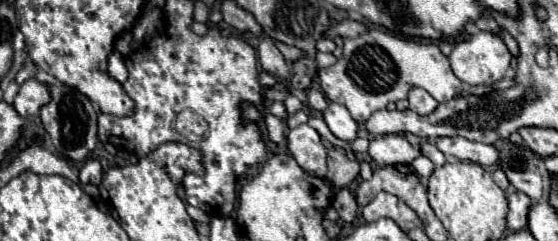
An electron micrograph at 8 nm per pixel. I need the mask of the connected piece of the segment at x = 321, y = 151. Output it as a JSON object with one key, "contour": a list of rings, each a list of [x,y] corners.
{"contour":[[[301,124],[287,134],[289,152],[293,154],[295,162],[311,176],[325,178],[327,174],[327,150],[321,142],[321,136],[309,126]]]}

